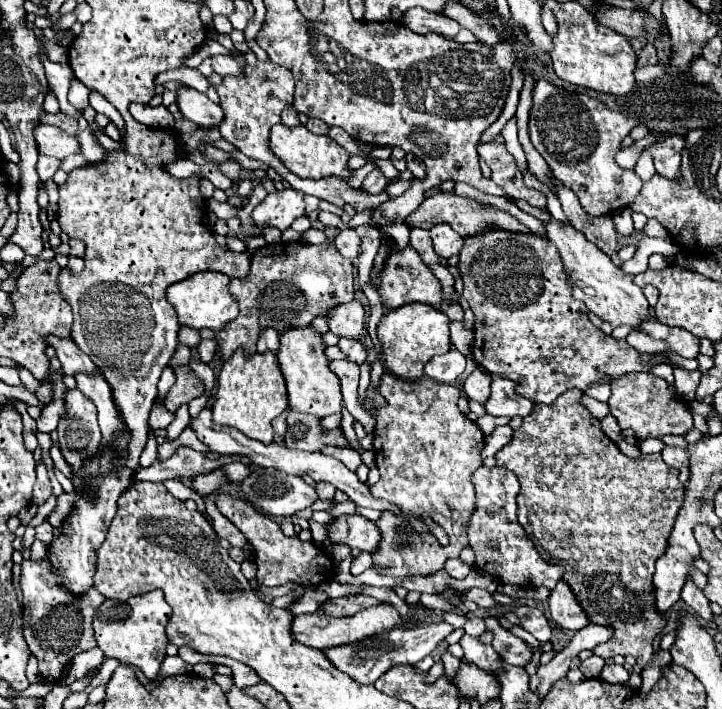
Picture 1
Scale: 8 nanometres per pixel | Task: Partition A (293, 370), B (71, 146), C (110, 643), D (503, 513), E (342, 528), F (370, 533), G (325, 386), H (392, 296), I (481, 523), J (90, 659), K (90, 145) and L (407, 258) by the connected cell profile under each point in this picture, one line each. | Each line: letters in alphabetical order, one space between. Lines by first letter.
A G
B
C
D I
E F
H L
J
K

